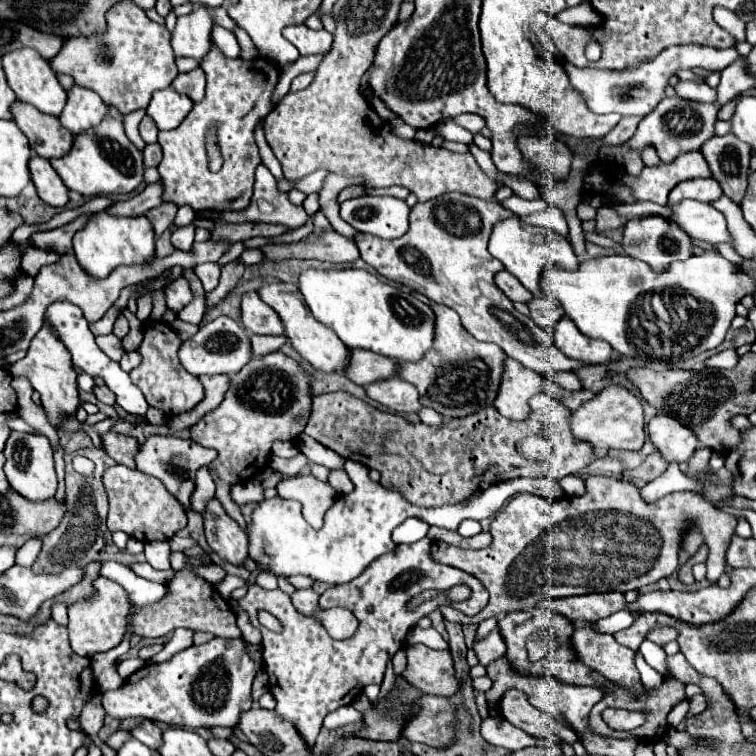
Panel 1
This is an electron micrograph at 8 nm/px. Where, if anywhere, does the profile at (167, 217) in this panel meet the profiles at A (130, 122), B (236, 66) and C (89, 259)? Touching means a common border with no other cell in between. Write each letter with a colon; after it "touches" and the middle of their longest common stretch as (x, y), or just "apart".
A: apart
B: touches (171, 203)
C: touches (151, 225)

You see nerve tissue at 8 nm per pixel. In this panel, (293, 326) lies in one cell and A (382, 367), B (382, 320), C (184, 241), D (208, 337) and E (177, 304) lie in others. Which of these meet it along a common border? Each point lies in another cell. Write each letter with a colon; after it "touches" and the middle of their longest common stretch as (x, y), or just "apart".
A: touches (347, 361)
B: touches (319, 320)
C: apart
D: apart
E: apart

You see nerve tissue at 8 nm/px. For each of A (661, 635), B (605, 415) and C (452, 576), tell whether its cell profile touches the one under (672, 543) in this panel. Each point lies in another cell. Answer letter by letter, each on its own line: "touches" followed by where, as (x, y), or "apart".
A: apart
B: apart
C: touches (467, 573)

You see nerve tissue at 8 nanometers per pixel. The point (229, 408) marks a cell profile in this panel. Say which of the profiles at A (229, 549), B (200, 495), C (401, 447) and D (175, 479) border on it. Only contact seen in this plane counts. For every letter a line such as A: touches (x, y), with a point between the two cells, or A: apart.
A: touches (229, 514)
B: touches (213, 480)
C: touches (310, 414)
D: touches (206, 446)

